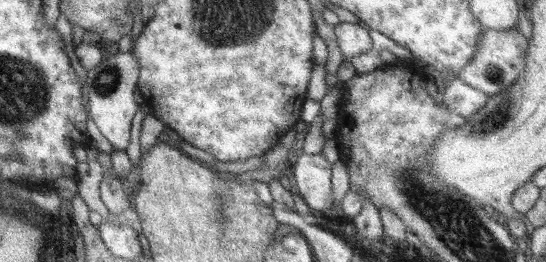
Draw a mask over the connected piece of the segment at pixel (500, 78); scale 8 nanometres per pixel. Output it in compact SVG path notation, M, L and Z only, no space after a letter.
M483 29L483 38L475 48L475 58L463 68L458 78L476 90L484 92L489 98L506 90L524 72L528 40L518 29L490 30Z

